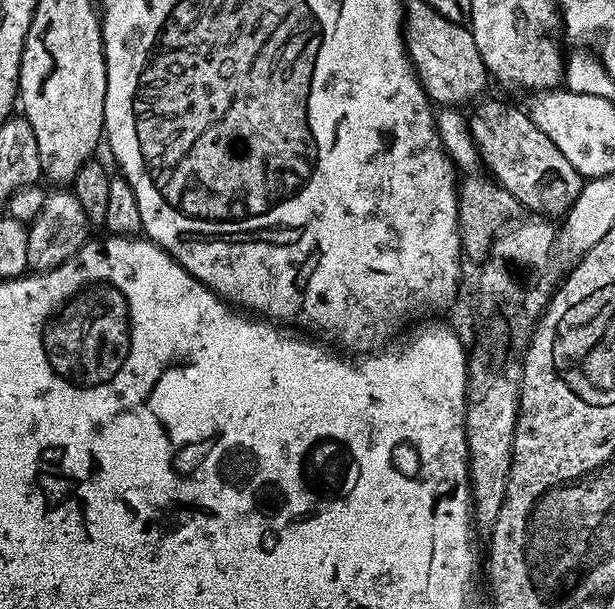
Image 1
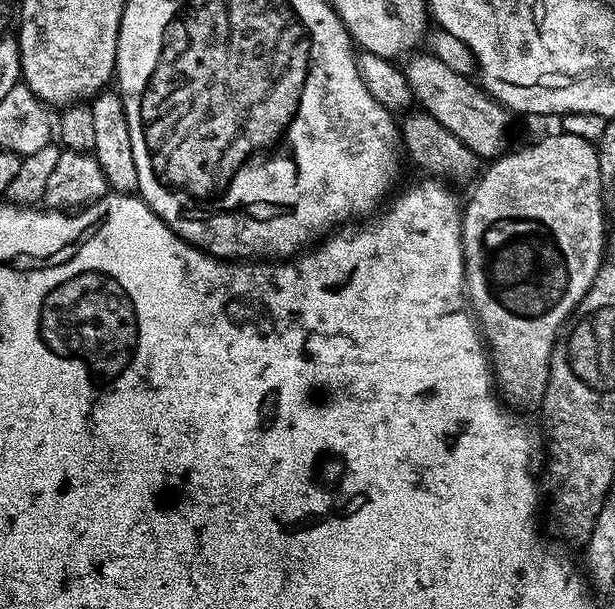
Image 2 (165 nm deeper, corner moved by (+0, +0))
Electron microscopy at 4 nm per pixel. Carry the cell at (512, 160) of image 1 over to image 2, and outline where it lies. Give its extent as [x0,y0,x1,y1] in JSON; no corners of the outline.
[402,50,510,158]

